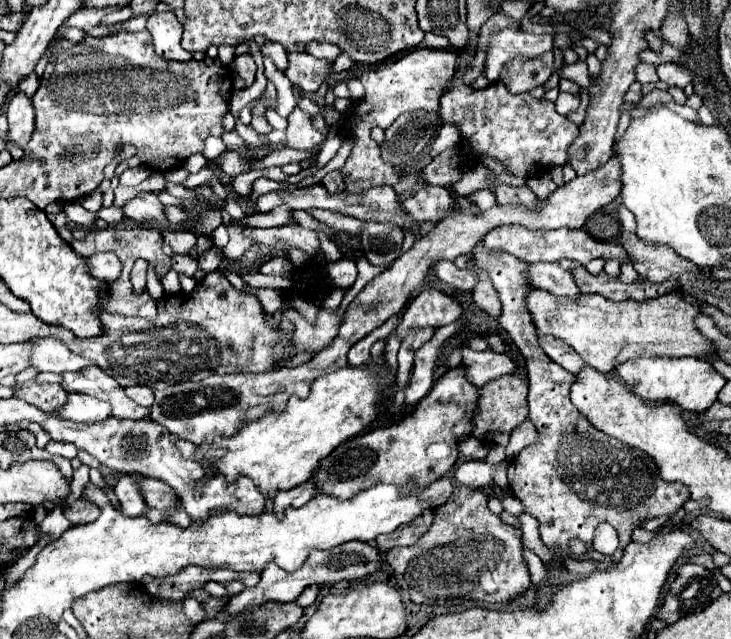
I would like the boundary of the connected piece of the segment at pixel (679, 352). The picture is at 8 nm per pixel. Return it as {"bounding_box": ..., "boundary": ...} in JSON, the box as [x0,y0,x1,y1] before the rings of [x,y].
{"bounding_box":[527,290,715,372],"boundary":[[[531,290],[527,296],[539,336],[551,334],[567,342],[583,360],[599,372],[611,372],[615,362],[631,356],[693,356],[715,354],[715,346],[699,334],[693,320],[699,314],[695,304],[687,304],[677,292],[663,294],[645,302],[613,302],[603,296],[581,294],[577,300],[559,298],[547,290]]]}

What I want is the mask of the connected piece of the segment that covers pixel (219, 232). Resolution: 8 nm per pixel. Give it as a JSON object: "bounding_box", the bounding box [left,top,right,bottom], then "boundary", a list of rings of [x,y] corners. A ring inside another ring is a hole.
{"bounding_box":[212,224,229,248],"boundary":[[[221,224],[212,232],[212,239],[215,246],[223,248],[229,241],[228,229],[224,224]]]}

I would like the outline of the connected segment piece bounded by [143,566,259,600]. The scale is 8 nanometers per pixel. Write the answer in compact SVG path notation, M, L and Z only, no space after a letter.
M189 566L187 570L181 570L175 576L165 576L165 578L145 576L143 586L149 590L149 594L179 600L193 588L205 586L207 582L227 584L227 582L235 582L235 580L243 582L245 586L251 586L251 584L259 582L259 574L257 572L247 574L247 572L231 572L231 570L207 570L207 568L199 568L199 566Z

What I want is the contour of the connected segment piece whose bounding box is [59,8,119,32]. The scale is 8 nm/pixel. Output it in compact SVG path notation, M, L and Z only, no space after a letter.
M81 8L79 12L75 12L75 14L71 14L65 22L63 22L63 26L59 28L59 32L63 32L65 28L69 28L69 26L75 26L75 28L79 28L79 30L89 30L89 28L93 28L93 26L99 26L99 22L101 22L101 18L103 16L107 16L107 14L111 14L111 12L117 12L119 8L103 8L103 10L91 10L91 8Z

